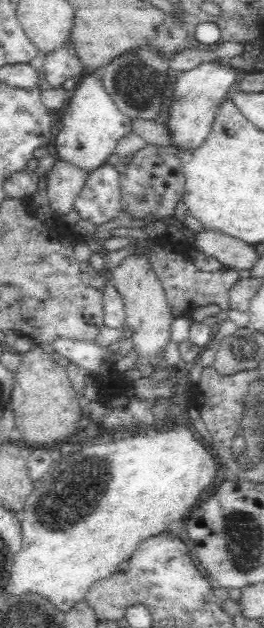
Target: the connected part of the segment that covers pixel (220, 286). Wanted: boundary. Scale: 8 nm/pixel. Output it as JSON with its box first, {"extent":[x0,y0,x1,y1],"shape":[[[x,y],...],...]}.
{"extent":[140,235,241,317],"shape":[[[165,235],[150,240],[150,246],[142,248],[140,255],[144,255],[148,259],[154,275],[158,277],[158,281],[164,287],[167,303],[175,317],[186,316],[186,312],[190,312],[190,310],[194,312],[194,308],[197,309],[199,306],[206,306],[207,304],[216,304],[227,311],[230,309],[228,292],[238,282],[241,272],[234,269],[227,269],[223,272],[198,270],[193,263],[193,259],[182,254],[182,252],[168,250],[167,236]]]}

